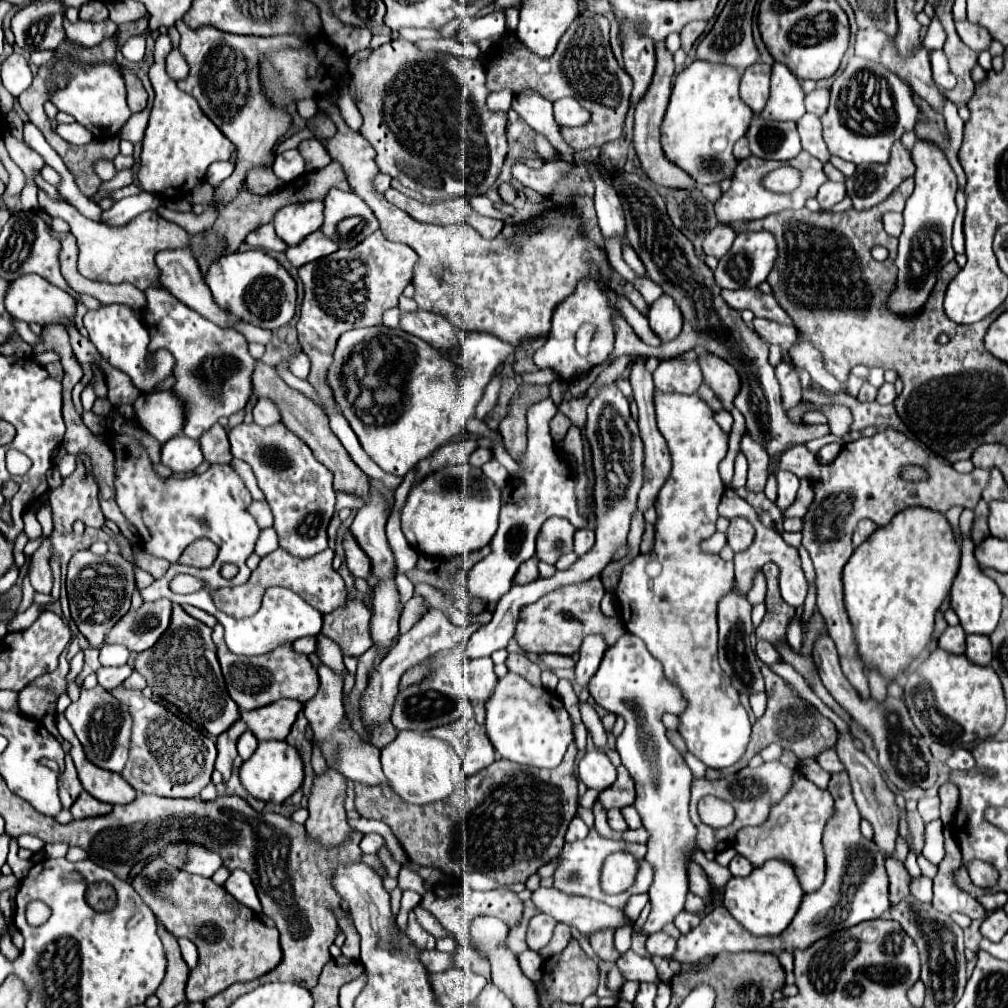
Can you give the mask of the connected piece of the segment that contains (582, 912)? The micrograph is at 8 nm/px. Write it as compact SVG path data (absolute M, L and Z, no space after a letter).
M553 887L533 891L531 901L539 911L549 913L569 927L575 927L585 937L591 937L597 931L619 929L627 925L627 917L621 909L613 909L587 897L571 897Z

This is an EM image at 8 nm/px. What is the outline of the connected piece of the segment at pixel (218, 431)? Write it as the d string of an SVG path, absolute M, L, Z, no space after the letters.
M215 423L207 433L203 433L199 445L207 463L229 463L233 459L229 451L227 431L219 423Z

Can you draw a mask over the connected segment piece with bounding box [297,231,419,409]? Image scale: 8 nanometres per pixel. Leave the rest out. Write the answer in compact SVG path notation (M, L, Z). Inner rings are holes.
M377 231L353 249L339 249L319 261L311 261L311 265L299 267L299 277L305 283L305 297L297 333L303 353L311 359L309 383L317 389L327 409L335 409L335 401L325 379L327 367L333 361L335 341L349 329L381 325L383 311L397 307L397 299L403 289L413 281L413 267L417 259L419 257L411 247L387 241L381 231Z

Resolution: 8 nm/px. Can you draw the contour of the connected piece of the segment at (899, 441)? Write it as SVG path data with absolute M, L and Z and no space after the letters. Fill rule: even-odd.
M885 429L877 433L875 437L867 437L867 439L859 439L859 441L843 445L841 453L831 465L819 465L816 455L811 453L805 445L795 445L781 455L779 467L795 473L797 477L805 477L813 483L815 499L803 517L805 519L803 547L809 551L811 561L815 565L815 573L817 573L815 575L817 609L823 615L829 635L837 645L845 677L857 689L859 697L869 699L867 675L855 651L853 631L845 613L843 585L841 585L843 565L853 555L851 535L855 531L857 521L873 519L881 527L881 525L887 525L897 513L909 507L927 507L937 513L947 513L955 505L973 509L977 501L981 499L983 487L987 485L989 471L973 469L967 475L957 473L951 463L929 457L919 445L915 445L911 439L907 439L903 433L895 429ZM909 463L921 465L923 469L927 469L929 479L917 481L917 483L901 479L901 469L903 465L909 465Z

